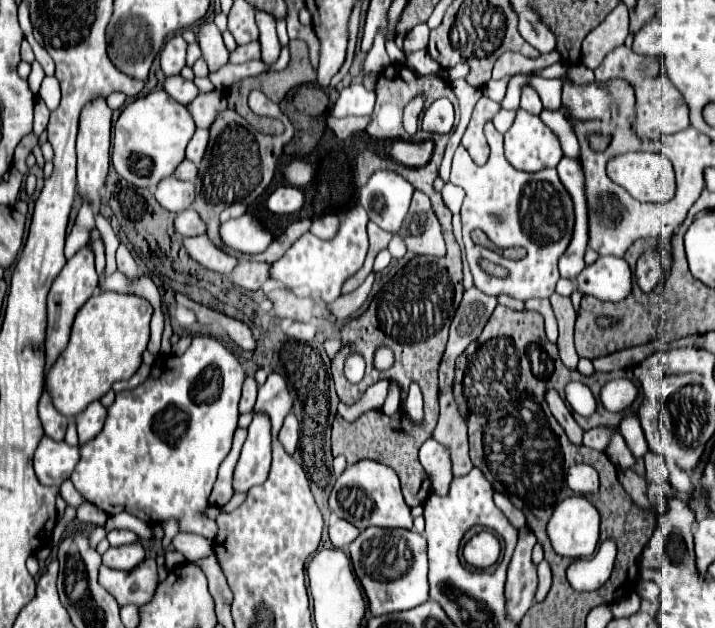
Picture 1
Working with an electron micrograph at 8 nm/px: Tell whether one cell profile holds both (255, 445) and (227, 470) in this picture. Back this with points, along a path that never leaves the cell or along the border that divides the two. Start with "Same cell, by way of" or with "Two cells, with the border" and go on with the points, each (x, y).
Two cells, with the border (236, 492), (235, 488), (233, 487), (235, 469), (237, 463), (239, 462), (239, 457), (248, 435), (247, 429)

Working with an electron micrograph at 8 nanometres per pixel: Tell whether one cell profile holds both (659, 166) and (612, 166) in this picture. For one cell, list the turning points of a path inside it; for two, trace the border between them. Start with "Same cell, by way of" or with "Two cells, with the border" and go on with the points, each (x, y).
Same cell, by way of (655, 170)

